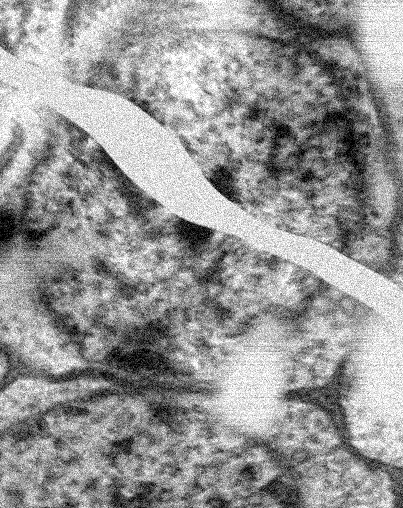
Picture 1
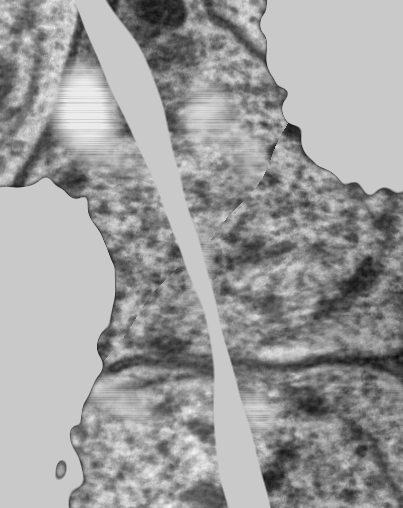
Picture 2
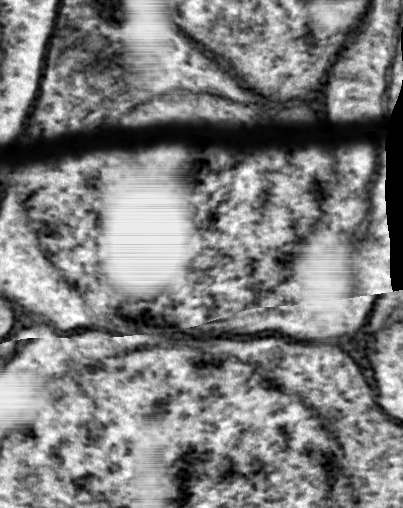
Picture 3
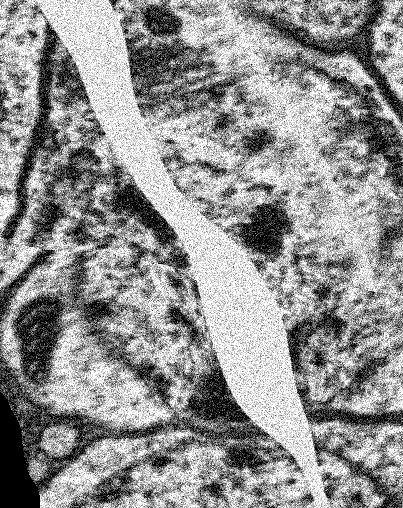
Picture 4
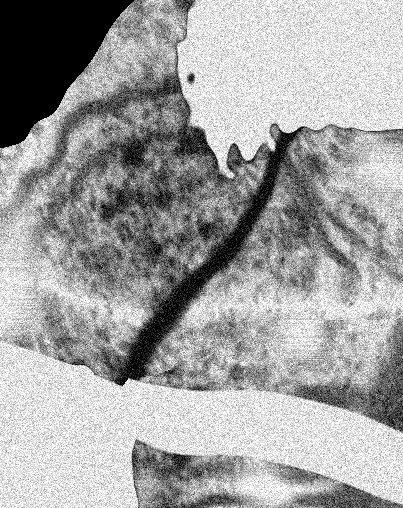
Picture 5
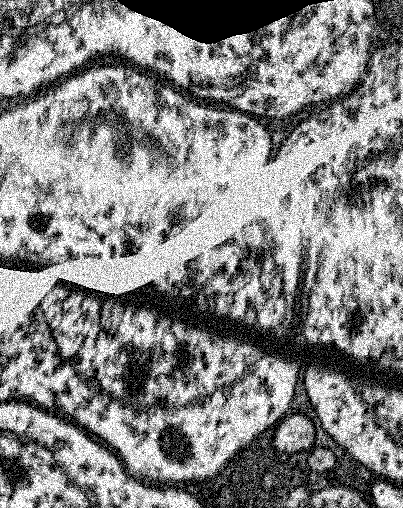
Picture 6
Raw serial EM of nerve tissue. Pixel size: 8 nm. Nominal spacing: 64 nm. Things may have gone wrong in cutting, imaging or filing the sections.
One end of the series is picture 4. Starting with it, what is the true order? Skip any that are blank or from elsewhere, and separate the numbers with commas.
4, 1, 3, 5, 2, 6

